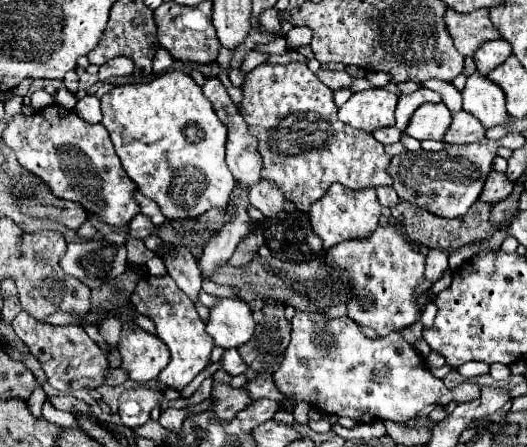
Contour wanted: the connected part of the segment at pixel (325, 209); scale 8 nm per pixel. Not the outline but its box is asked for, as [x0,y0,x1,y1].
[309,185,381,249]

